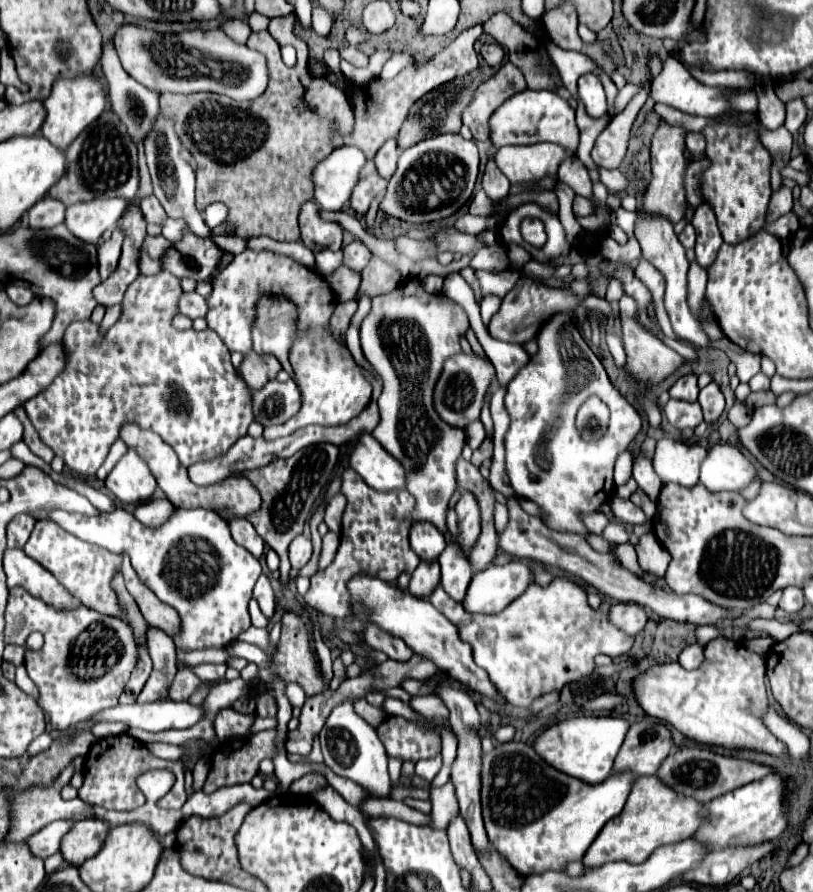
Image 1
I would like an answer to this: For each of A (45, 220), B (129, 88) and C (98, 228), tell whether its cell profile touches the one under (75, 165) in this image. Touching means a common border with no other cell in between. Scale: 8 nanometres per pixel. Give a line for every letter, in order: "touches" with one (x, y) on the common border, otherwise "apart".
A: touches (56, 200)
B: touches (122, 124)
C: touches (96, 197)

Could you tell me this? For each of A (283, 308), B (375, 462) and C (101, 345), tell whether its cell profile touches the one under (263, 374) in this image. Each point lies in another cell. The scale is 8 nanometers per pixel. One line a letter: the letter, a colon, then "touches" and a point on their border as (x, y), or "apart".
A: touches (262, 353)
B: apart
C: touches (244, 380)

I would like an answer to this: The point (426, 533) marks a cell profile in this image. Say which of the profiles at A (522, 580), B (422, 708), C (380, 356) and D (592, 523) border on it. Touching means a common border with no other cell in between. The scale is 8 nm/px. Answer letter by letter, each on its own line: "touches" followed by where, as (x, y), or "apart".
A: apart
B: apart
C: touches (436, 528)
D: apart

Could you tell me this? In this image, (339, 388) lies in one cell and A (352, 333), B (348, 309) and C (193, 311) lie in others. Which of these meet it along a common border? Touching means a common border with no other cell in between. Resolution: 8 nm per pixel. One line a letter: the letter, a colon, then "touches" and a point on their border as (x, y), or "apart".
A: touches (352, 356)
B: touches (330, 329)
C: touches (207, 307)

